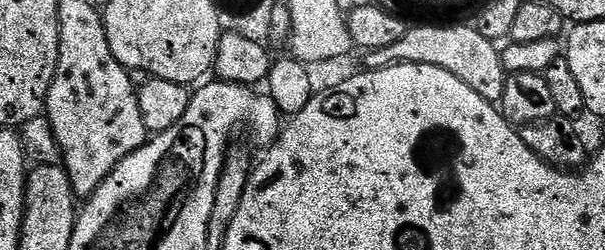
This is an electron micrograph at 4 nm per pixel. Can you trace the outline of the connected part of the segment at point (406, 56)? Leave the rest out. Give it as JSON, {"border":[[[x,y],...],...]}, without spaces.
{"border":[[[469,25],[469,27],[410,26],[403,33],[403,37],[399,37],[399,41],[395,41],[395,45],[387,45],[387,49],[368,52],[364,58],[364,66],[370,71],[393,67],[396,63],[435,65],[439,69],[447,69],[447,73],[455,73],[455,77],[459,77],[459,81],[463,81],[463,85],[471,85],[471,89],[475,89],[475,93],[479,93],[479,97],[483,97],[488,103],[494,105],[500,104],[507,78],[507,72],[501,60],[501,47],[494,40],[483,37],[483,33],[479,33],[476,26],[473,25]]]}

